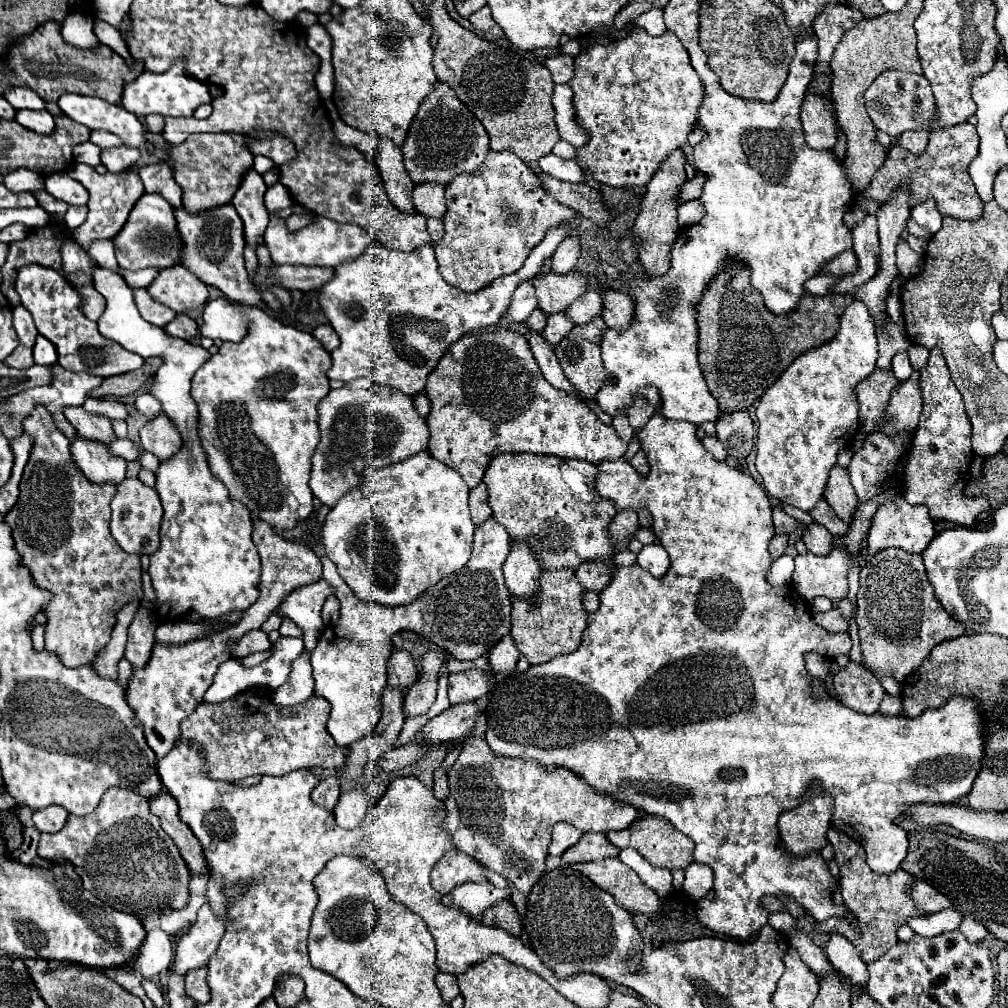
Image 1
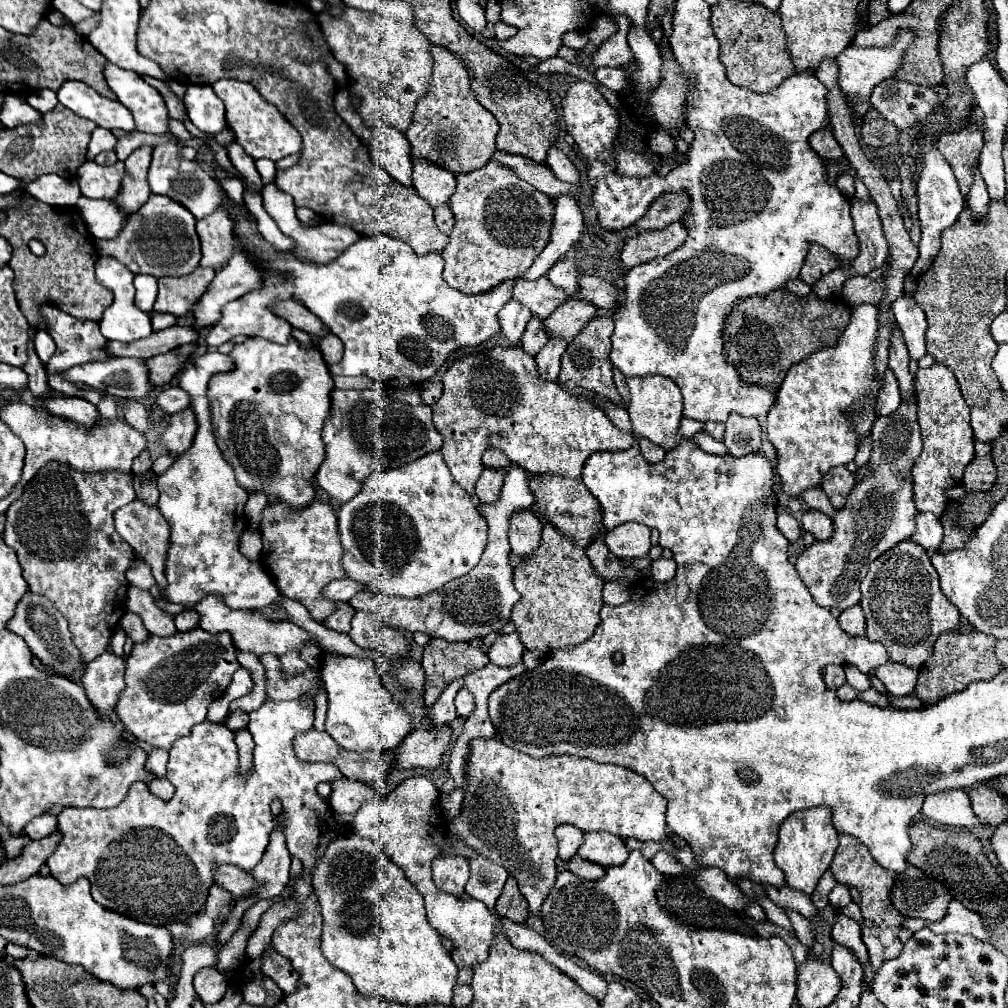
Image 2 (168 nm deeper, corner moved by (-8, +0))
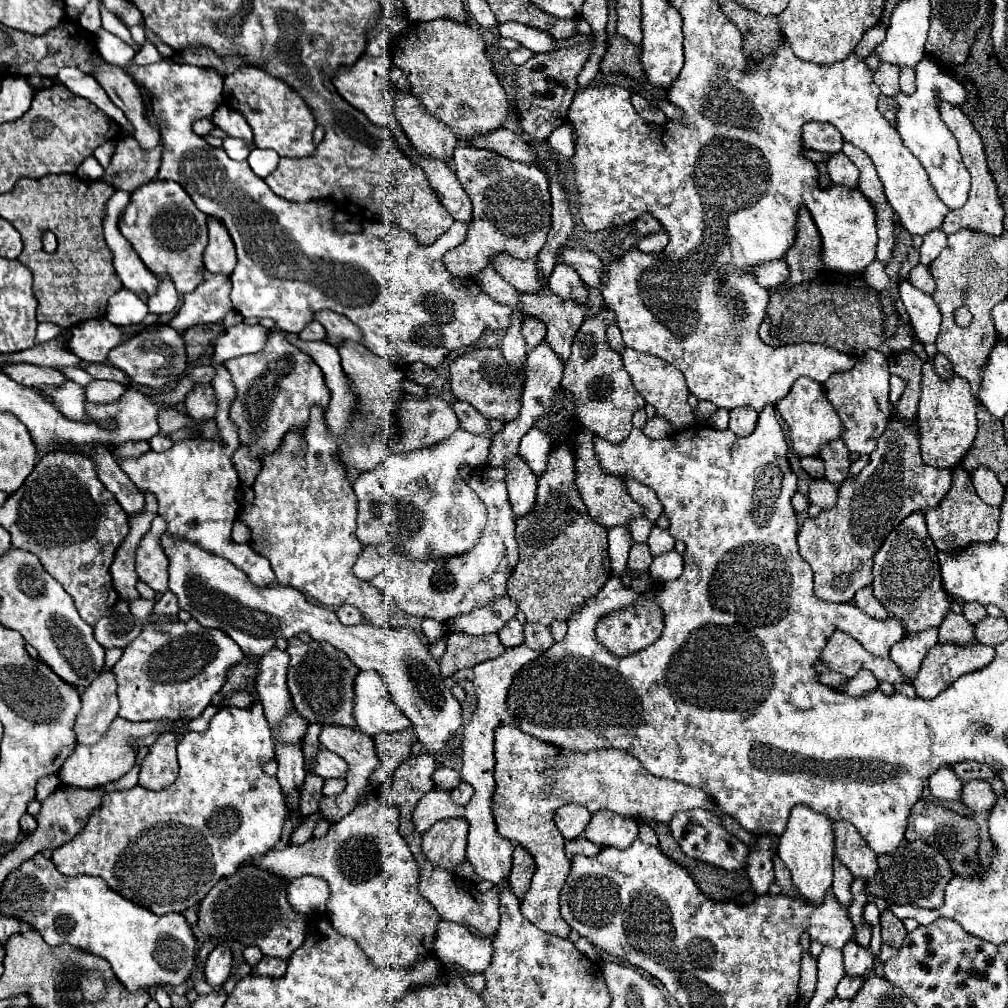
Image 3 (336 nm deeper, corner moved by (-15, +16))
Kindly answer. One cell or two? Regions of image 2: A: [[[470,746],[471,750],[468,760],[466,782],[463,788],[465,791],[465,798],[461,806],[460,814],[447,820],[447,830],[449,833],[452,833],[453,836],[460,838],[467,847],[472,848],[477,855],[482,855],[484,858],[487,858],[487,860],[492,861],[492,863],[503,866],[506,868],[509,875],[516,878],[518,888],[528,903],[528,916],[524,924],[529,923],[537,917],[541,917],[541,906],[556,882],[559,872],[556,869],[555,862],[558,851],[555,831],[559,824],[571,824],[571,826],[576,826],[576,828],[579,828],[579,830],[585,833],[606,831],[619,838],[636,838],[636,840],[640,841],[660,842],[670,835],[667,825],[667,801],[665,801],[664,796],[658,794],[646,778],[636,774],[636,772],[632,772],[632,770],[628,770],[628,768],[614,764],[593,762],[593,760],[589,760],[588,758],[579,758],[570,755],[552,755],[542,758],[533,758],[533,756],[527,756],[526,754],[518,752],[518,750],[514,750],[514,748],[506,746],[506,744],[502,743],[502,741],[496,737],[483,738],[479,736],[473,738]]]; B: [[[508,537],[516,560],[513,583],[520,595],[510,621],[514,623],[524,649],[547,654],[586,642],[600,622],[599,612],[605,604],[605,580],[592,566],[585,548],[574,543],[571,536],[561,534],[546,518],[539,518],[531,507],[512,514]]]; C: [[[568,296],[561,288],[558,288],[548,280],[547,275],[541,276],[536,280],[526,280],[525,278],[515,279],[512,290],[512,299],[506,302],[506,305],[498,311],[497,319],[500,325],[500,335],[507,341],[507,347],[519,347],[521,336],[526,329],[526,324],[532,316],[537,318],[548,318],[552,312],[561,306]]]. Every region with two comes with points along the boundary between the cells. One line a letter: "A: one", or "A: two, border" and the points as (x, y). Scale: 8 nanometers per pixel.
A: one
B: two, border (541, 519), (538, 545), (530, 555), (516, 561)
C: two, border (512, 299), (516, 299), (525, 305), (532, 315)

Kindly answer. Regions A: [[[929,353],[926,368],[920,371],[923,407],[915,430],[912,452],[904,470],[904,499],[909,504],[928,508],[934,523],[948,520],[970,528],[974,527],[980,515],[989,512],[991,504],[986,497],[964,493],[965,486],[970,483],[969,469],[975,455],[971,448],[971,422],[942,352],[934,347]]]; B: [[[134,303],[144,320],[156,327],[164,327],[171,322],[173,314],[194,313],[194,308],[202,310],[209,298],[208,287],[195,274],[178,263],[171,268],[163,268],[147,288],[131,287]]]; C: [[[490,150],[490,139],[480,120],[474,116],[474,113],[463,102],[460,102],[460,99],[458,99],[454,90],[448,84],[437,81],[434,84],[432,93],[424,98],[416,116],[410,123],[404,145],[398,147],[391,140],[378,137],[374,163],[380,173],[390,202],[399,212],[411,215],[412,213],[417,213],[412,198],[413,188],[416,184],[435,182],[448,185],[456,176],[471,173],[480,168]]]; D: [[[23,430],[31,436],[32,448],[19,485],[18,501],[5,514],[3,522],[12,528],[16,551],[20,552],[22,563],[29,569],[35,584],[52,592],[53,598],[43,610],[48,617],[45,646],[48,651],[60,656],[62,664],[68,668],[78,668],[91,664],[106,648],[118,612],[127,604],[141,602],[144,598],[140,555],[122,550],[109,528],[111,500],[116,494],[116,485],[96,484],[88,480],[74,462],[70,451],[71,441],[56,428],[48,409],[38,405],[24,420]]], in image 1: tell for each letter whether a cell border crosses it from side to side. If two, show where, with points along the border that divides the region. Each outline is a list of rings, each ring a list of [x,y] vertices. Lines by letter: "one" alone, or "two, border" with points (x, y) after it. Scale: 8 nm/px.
A: one
B: two, border (147, 288), (147, 293), (155, 301), (165, 305), (172, 314)
C: two, border (401, 147), (404, 169), (414, 185)
D: one

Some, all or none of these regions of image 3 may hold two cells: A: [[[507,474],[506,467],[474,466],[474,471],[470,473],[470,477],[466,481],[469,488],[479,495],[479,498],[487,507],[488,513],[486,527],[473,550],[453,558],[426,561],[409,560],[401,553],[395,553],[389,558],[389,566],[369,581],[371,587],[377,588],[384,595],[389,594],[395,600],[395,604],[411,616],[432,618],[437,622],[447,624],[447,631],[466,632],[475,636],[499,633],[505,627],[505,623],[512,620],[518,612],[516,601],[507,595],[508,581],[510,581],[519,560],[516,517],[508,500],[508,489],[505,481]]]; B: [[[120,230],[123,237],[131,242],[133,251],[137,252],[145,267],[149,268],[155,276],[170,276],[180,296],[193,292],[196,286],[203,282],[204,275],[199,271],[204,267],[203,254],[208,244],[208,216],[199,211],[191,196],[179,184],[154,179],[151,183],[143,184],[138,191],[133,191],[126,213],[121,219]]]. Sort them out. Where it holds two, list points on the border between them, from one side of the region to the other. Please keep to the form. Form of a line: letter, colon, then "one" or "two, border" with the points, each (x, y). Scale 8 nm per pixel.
A: two, border (507, 595), (503, 595), (487, 605), (474, 607), (465, 613), (456, 615), (446, 623)
B: one

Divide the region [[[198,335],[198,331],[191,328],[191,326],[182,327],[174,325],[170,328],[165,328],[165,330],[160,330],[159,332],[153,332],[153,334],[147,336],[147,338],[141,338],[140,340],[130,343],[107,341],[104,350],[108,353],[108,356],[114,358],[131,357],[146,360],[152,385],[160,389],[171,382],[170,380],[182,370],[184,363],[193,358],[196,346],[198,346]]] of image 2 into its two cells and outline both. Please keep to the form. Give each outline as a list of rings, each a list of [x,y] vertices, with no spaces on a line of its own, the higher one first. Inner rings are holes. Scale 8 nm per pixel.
[[[174,325],[159,332],[153,332],[147,338],[125,343],[118,341],[107,341],[104,350],[108,356],[114,358],[140,358],[148,361],[149,358],[170,352],[188,343],[197,343],[198,331],[191,326]]]
[[[188,343],[179,348],[174,348],[170,352],[165,352],[165,354],[149,358],[147,366],[152,385],[160,389],[171,382],[170,380],[182,370],[184,363],[193,358],[196,346],[198,343]]]

